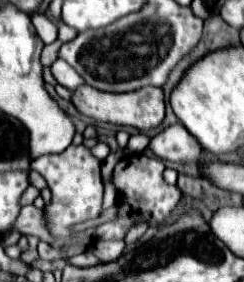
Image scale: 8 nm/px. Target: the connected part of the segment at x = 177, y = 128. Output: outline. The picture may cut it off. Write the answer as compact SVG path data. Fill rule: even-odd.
M181 123L169 125L161 133L157 133L151 139L149 149L159 159L181 161L189 165L197 165L201 161L201 147L197 139Z

